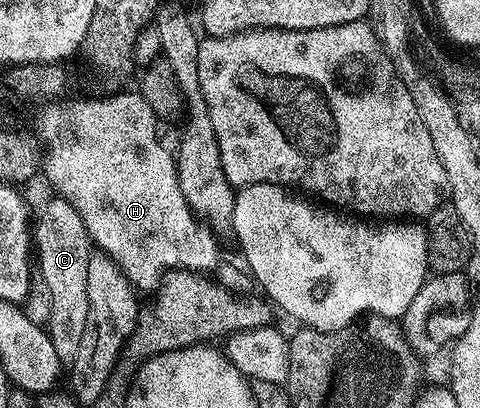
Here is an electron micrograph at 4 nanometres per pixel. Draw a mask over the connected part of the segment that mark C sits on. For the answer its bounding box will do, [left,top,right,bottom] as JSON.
[33,195,93,367]

